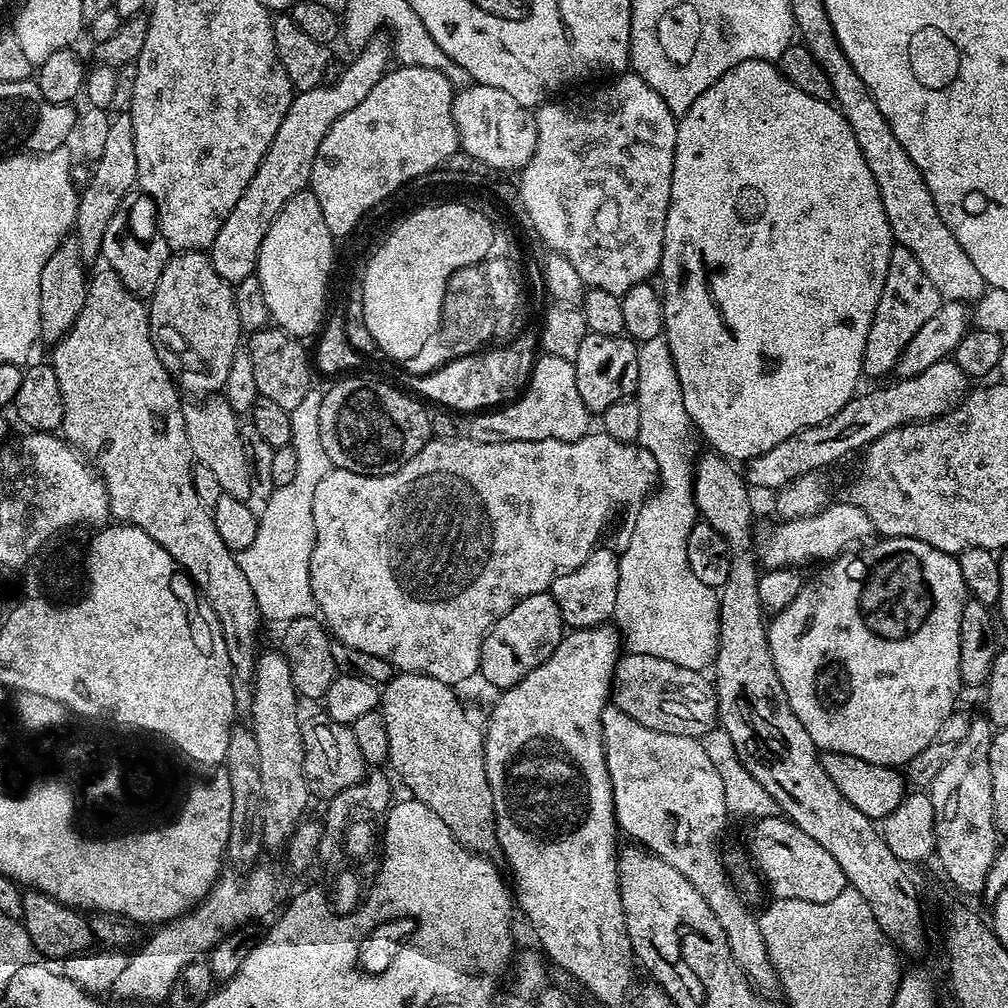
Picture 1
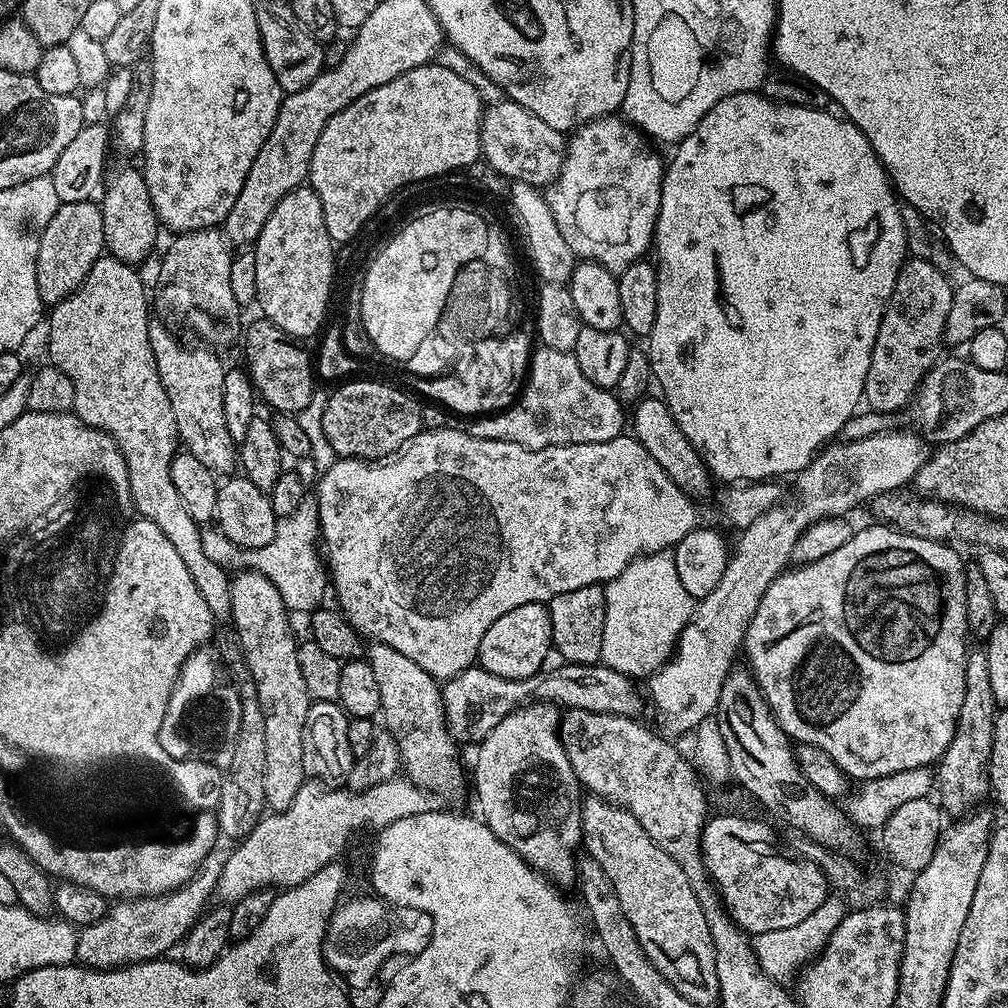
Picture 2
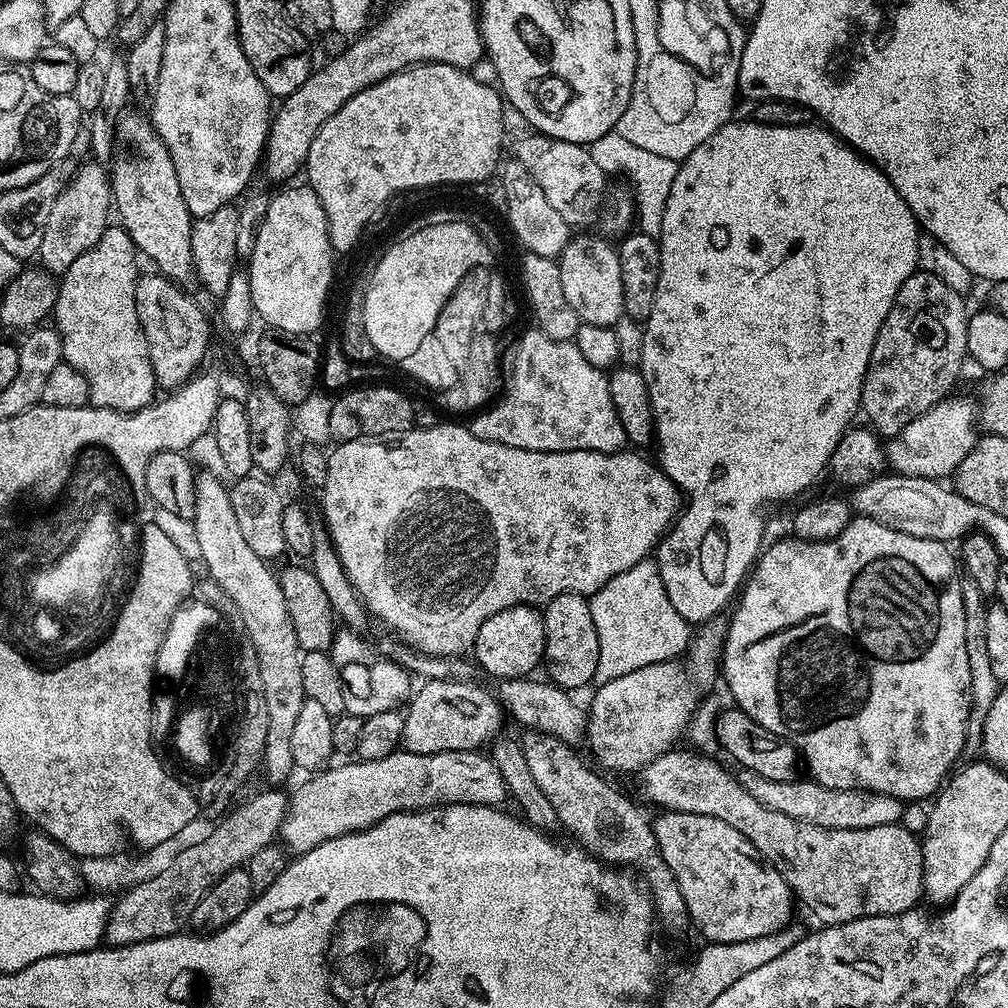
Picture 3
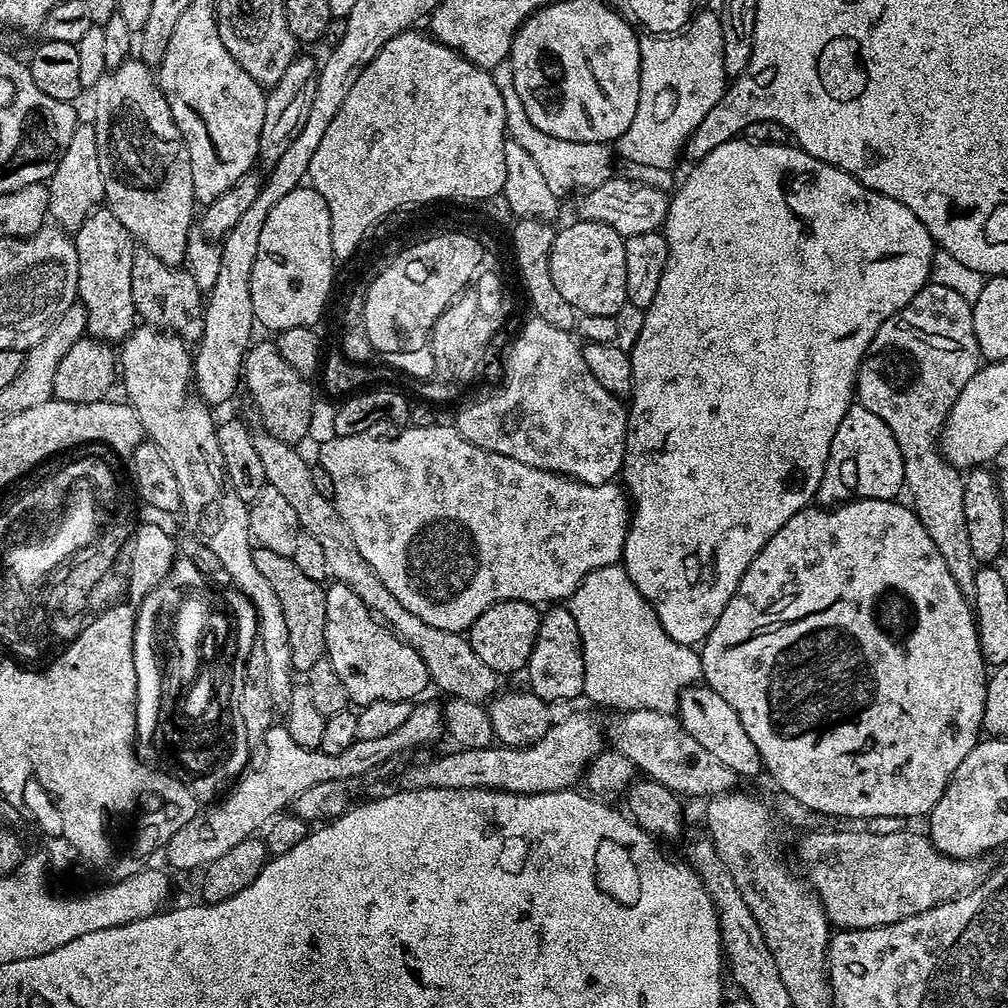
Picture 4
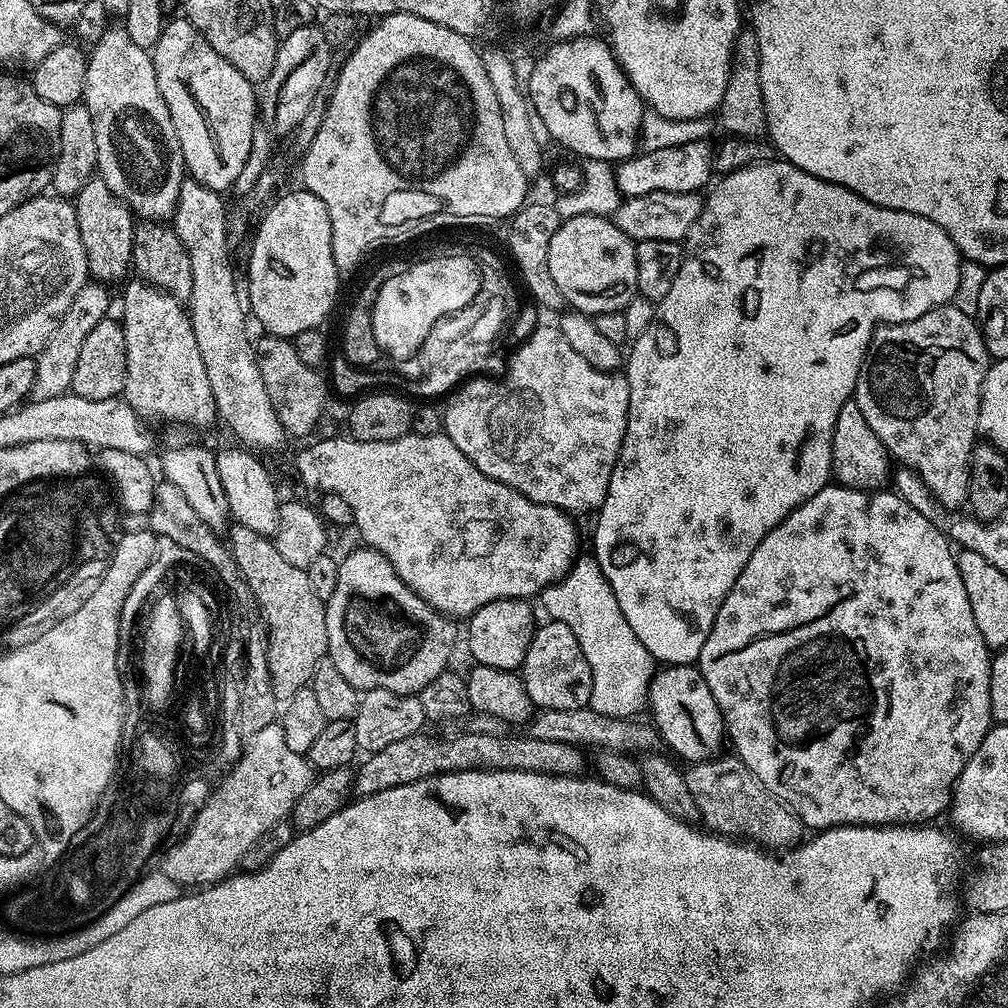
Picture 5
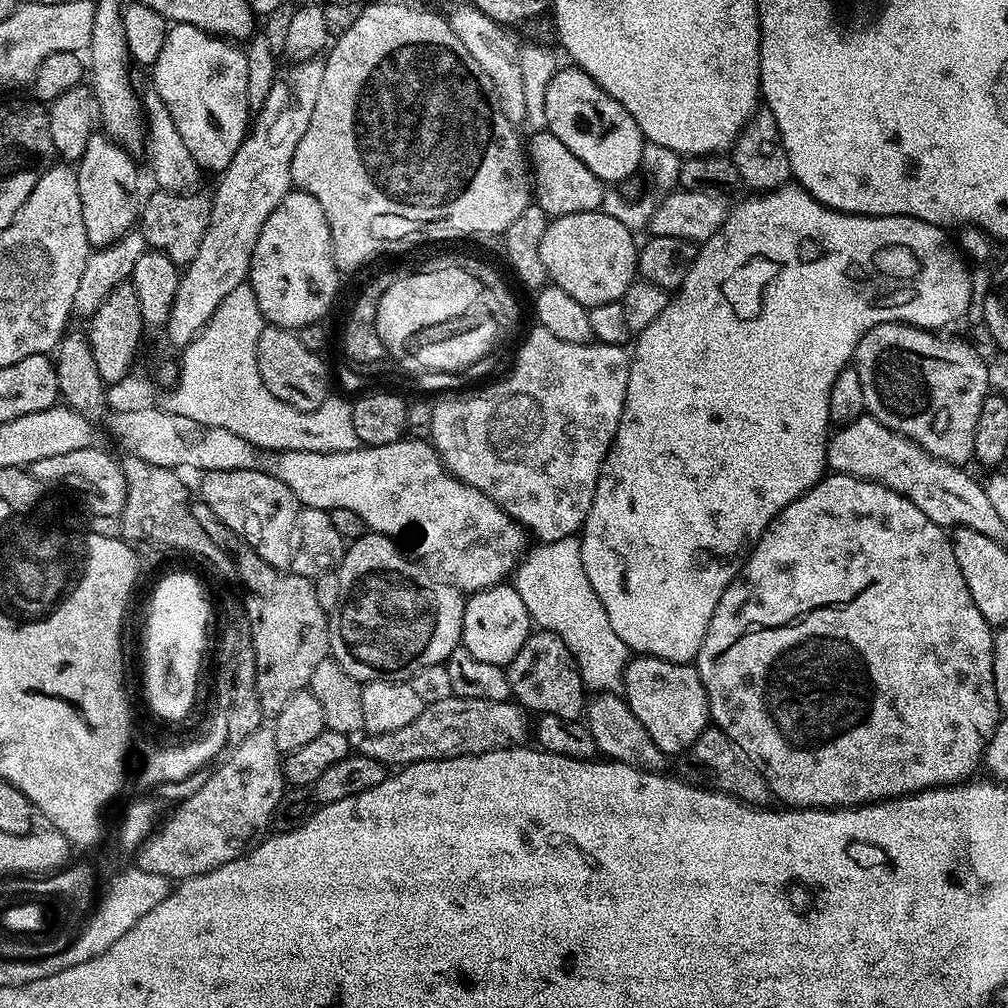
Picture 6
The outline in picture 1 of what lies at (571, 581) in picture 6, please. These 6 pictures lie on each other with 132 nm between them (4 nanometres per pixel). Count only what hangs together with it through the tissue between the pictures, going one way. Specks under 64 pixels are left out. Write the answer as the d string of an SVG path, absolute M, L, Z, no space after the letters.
M663 335L643 341L638 347L638 382L634 399L639 415L638 443L640 447L650 450L650 454L654 454L654 462L658 462L658 487L639 505L635 513L636 525L628 536L628 545L624 552L619 553L618 602L614 624L622 637L623 647L629 653L648 654L674 662L688 670L704 672L716 662L720 641L720 597L717 589L706 586L706 582L695 576L687 561L687 539L698 522L692 489L694 461L698 456L698 436L693 429L692 419L686 414L678 370L674 366L668 341Z

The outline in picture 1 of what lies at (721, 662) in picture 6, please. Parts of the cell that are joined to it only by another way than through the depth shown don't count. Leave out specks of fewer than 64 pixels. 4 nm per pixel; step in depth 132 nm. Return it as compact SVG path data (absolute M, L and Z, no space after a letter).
M890 536L887 538L877 539L877 544L861 547L861 552L857 556L851 554L841 554L831 561L816 577L809 579L804 585L804 589L798 594L798 598L794 598L794 602L790 602L790 606L786 606L786 610L775 613L771 617L768 624L768 641L770 642L770 654L774 658L774 670L778 670L778 678L782 682L782 690L786 690L786 698L790 702L790 710L794 710L794 714L798 714L798 722L802 722L802 726L806 726L806 734L810 734L810 738L816 743L817 749L826 752L837 752L838 754L850 754L854 758L862 758L862 762L874 762L878 766L886 766L887 768L899 769L906 766L910 762L910 758L914 758L914 754L918 754L921 750L926 750L926 746L930 746L930 742L934 738L934 734L938 734L938 730L942 730L942 724L946 722L948 716L953 715L956 704L956 695L962 691L960 682L960 670L958 660L958 642L960 641L960 627L962 626L962 606L964 601L969 599L968 587L966 582L962 582L962 570L960 569L960 561L951 552L943 552L934 546L930 546L926 542L922 542L918 538L902 538L901 536Z

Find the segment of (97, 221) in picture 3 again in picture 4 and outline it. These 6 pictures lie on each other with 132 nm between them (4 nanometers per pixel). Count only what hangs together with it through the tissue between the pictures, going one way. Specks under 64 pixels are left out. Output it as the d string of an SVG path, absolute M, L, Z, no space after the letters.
M92 122L77 123L66 146L66 154L58 162L54 174L46 182L49 192L49 217L69 234L75 234L88 215L104 200L102 171L98 162L98 139Z

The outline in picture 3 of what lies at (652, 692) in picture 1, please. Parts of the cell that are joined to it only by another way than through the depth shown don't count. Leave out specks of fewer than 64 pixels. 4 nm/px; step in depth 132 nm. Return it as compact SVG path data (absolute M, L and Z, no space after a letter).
M468 678L424 680L421 688L419 685L413 691L406 704L400 735L403 751L414 754L474 752L496 739L506 713L493 693L491 696L482 685L470 681Z

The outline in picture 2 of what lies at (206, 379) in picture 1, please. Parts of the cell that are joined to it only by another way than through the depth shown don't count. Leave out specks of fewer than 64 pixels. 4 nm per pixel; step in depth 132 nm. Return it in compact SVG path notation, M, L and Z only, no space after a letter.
M214 227L197 232L181 232L173 240L176 241L165 250L160 273L156 276L154 304L160 307L159 315L173 325L176 323L184 328L193 328L204 339L201 341L209 345L232 344L235 340L237 343L242 336L242 306L234 298L230 286L234 252L228 237L219 227Z

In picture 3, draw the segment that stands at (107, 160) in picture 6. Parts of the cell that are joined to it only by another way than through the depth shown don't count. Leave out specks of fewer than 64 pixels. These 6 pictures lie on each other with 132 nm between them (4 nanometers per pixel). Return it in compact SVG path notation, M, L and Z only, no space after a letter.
M109 226L94 247L81 254L62 274L56 290L54 327L62 338L63 363L74 366L74 370L87 378L90 386L88 399L95 407L113 408L119 412L137 412L139 408L145 408L153 403L155 392L158 392L146 334L138 322L136 258L138 251L130 233L123 226Z

